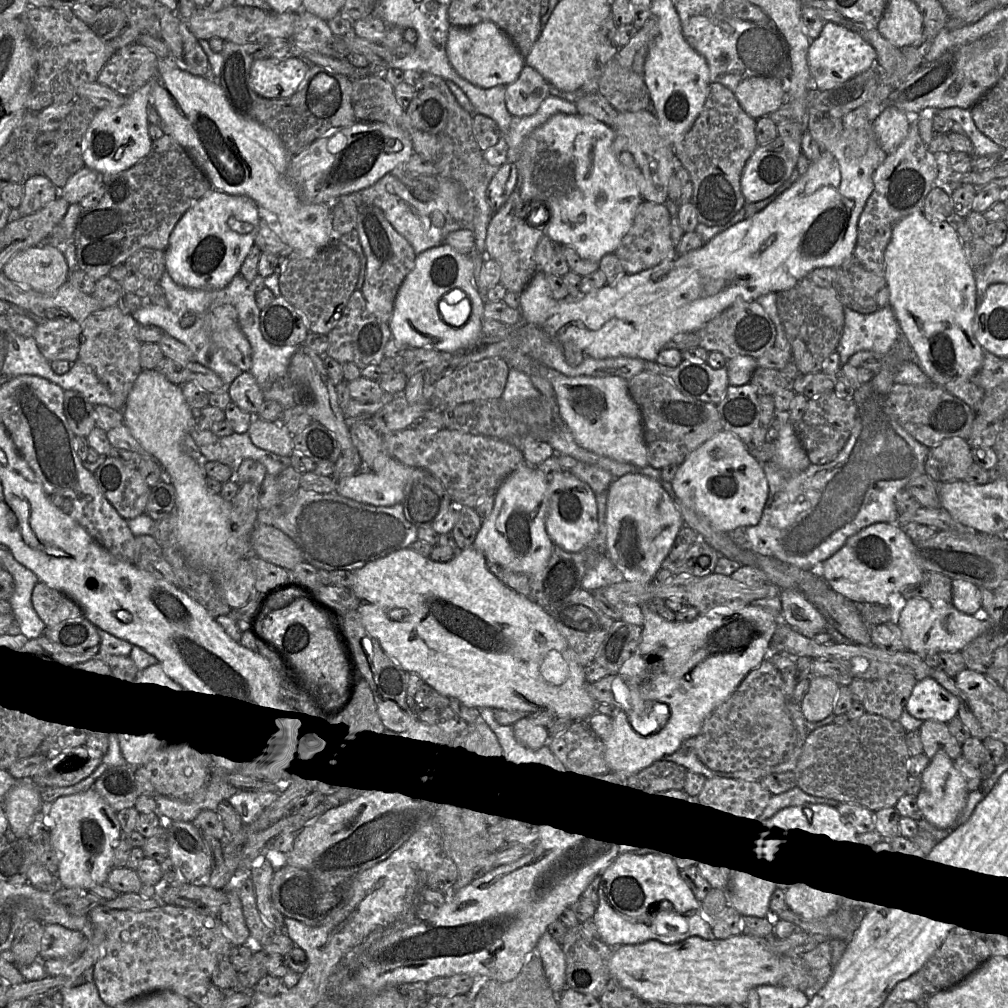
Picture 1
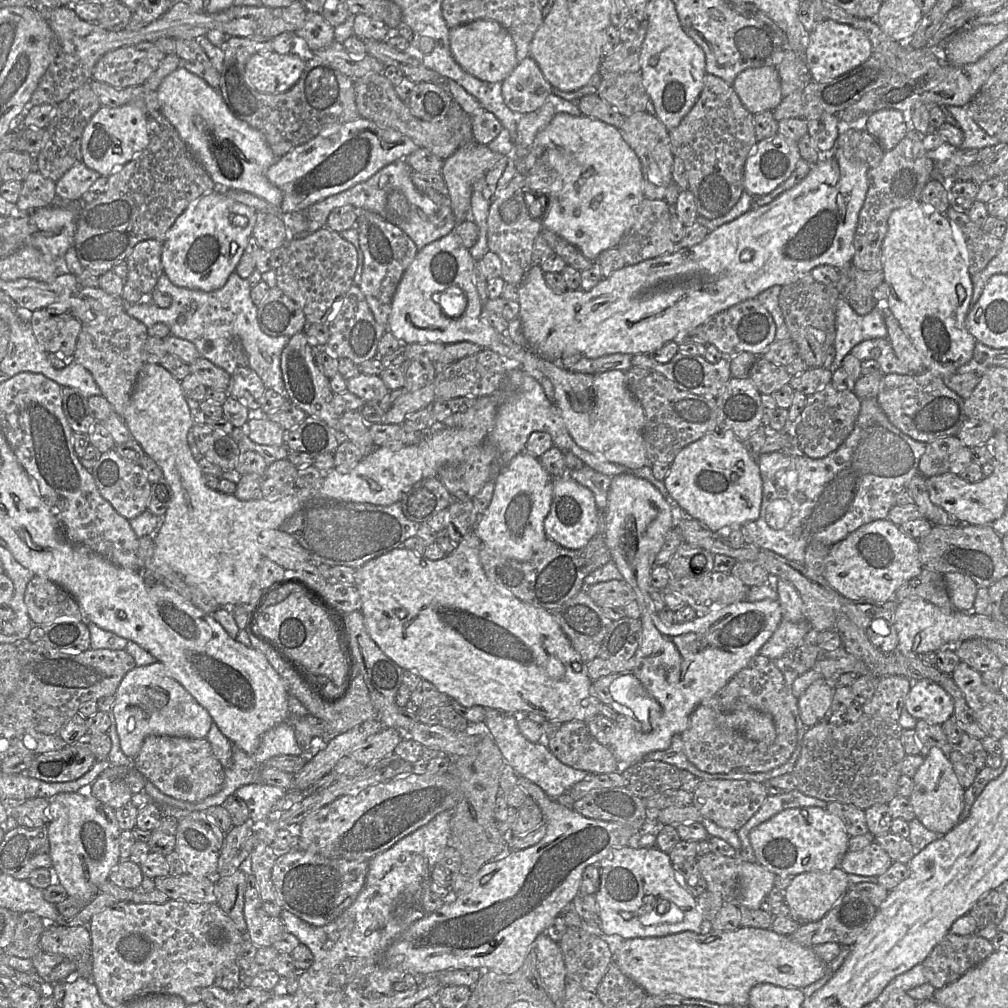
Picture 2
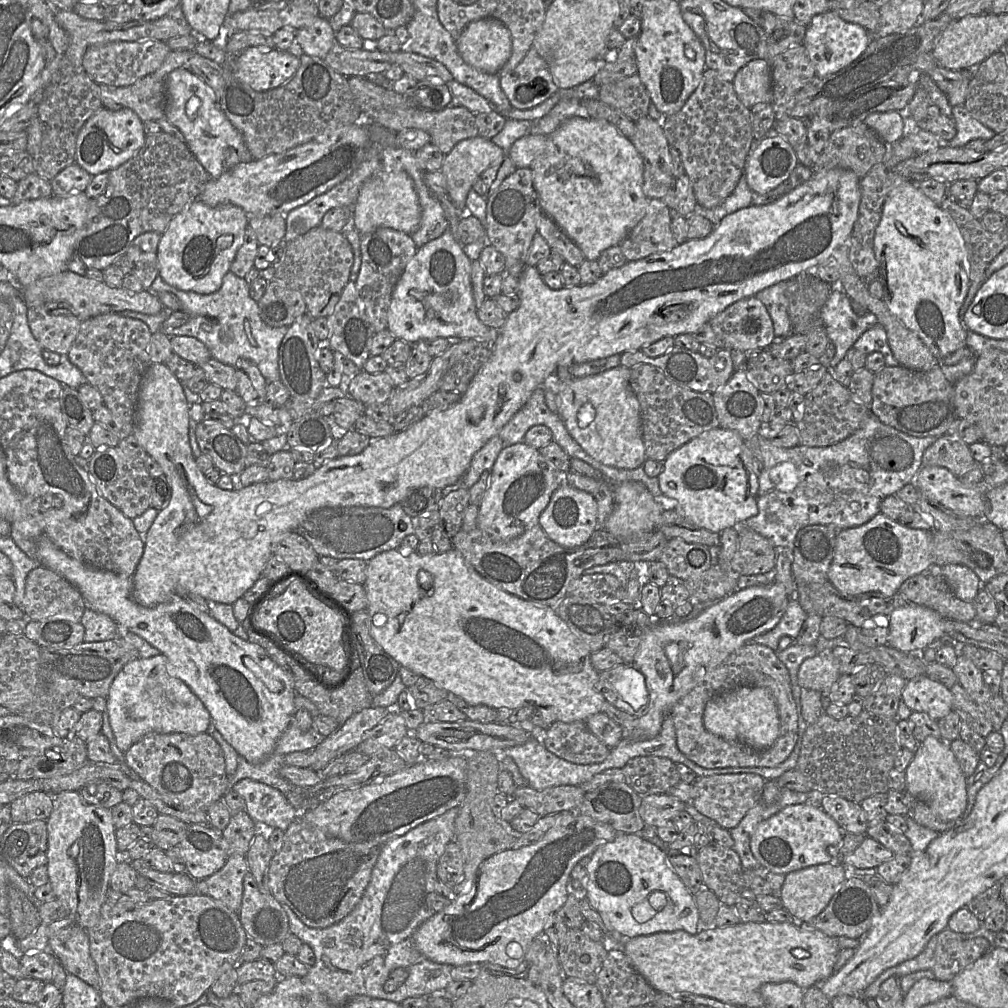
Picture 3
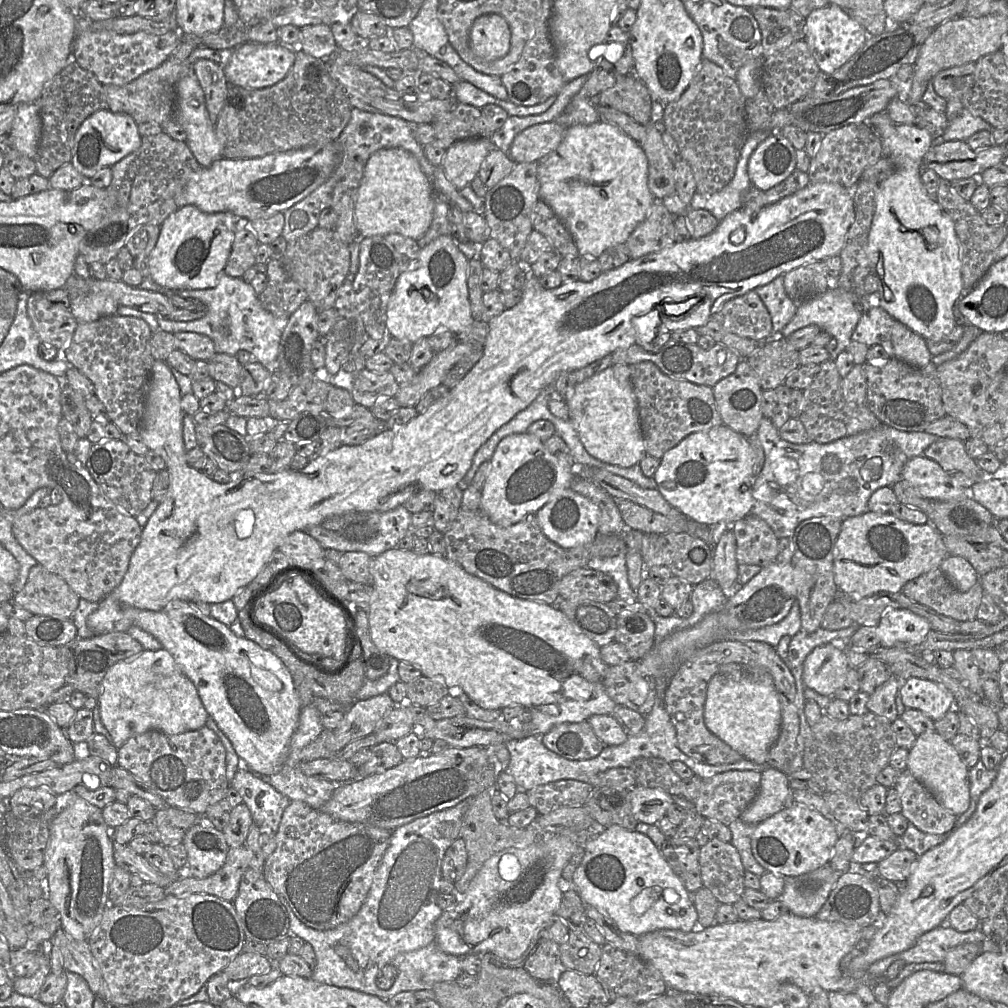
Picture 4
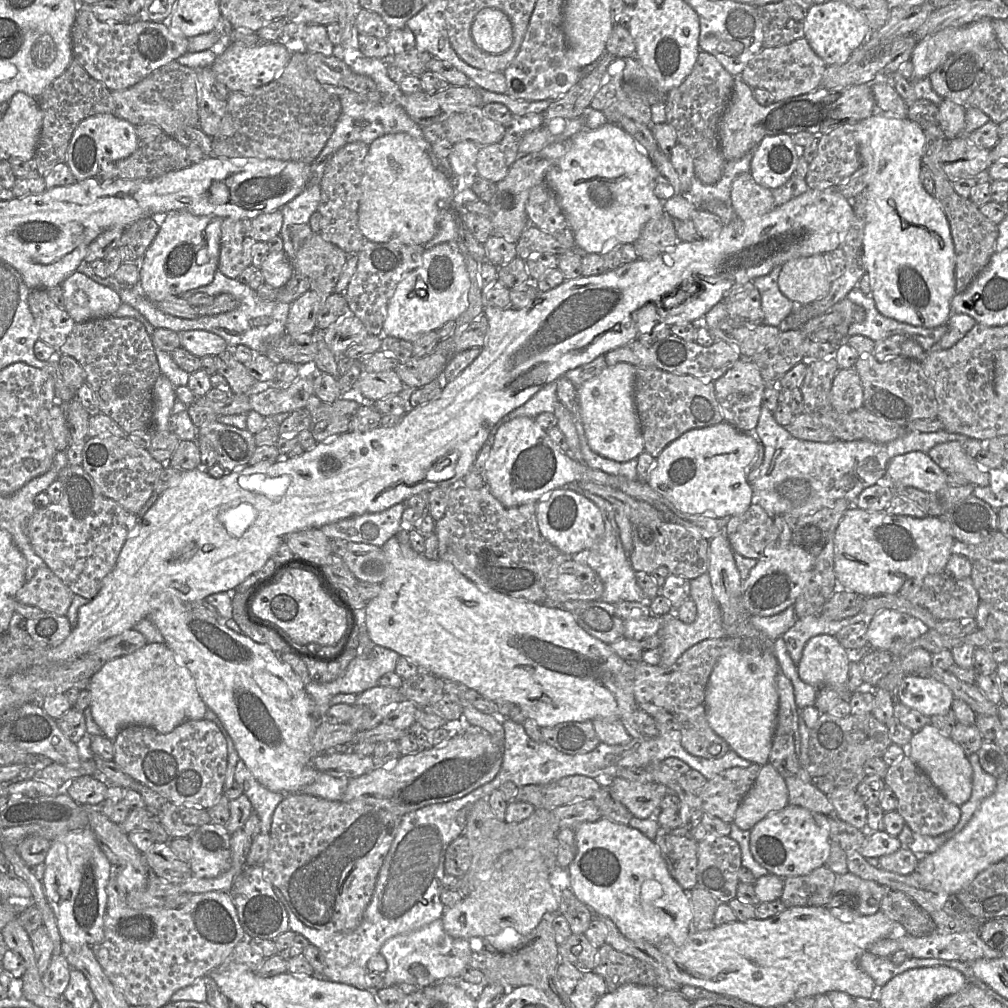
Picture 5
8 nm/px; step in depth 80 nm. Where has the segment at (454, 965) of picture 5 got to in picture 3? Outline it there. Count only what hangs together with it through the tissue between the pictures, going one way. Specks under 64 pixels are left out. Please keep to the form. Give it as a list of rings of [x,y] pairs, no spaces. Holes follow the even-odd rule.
[[[425,958],[417,964],[407,967],[408,977],[391,995],[388,995],[387,1000],[401,1003],[406,998],[419,994],[423,996],[433,992],[442,992],[453,981],[452,968],[451,965],[433,962]]]

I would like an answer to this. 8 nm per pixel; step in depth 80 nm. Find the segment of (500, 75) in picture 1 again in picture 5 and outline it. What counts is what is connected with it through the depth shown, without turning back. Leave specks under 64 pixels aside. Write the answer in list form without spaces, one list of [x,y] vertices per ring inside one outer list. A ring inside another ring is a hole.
[[[484,8],[476,14],[471,34],[475,44],[491,54],[503,53],[513,42],[513,29],[508,16],[496,8]]]

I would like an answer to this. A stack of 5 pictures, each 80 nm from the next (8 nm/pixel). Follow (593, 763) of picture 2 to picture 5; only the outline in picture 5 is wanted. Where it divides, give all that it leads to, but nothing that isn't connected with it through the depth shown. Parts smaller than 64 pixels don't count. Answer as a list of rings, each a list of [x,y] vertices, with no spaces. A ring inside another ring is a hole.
[[[592,721],[563,722],[553,727],[541,727],[543,741],[570,755],[585,754],[601,742]]]

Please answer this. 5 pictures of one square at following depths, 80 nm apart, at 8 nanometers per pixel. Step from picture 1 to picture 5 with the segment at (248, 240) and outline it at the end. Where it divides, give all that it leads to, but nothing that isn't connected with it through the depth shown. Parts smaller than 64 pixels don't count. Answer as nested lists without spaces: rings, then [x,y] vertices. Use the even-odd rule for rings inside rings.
[[[187,211],[156,213],[151,217],[158,222],[160,229],[140,260],[139,287],[144,296],[157,303],[168,296],[179,296],[210,284],[218,270],[223,219],[196,216]]]

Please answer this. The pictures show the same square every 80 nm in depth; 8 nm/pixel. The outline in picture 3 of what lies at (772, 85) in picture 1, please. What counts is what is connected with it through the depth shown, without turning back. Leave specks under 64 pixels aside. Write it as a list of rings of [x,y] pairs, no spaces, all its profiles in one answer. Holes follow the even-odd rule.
[[[755,59],[740,68],[732,81],[739,100],[748,109],[773,99],[771,64],[766,59]]]

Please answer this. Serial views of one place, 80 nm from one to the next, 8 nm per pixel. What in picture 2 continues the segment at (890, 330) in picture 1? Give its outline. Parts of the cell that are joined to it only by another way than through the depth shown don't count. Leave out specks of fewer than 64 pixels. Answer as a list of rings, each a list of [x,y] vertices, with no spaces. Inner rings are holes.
[[[841,297],[836,304],[835,326],[834,347],[836,355],[829,367],[832,373],[842,365],[844,357],[860,342],[887,337],[887,327],[883,314],[878,308],[875,307],[868,314],[859,315]]]

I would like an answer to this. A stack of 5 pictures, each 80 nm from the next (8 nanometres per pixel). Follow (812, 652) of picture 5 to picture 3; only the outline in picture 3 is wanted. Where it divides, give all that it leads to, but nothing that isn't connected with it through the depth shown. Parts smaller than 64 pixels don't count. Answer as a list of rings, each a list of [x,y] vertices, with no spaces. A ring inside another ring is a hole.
[[[824,649],[803,661],[798,672],[798,684],[802,689],[821,692],[823,698],[827,699],[840,676],[832,649]]]

